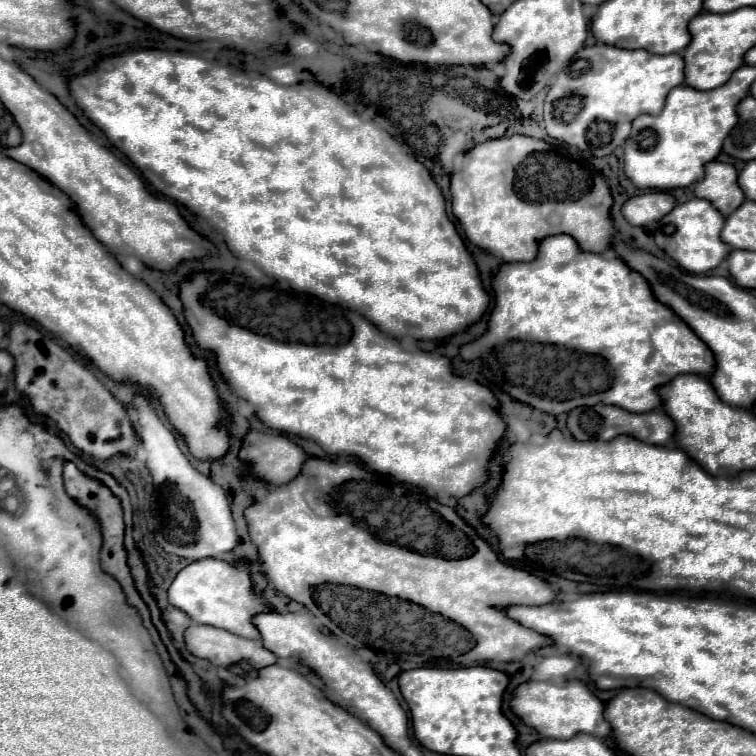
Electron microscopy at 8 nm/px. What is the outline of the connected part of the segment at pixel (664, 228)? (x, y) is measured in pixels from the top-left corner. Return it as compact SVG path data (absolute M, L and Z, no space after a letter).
M691 199L687 203L677 205L669 215L659 221L659 227L655 231L655 243L685 271L709 273L711 269L719 267L731 253L731 247L721 241L723 225L725 217L711 203L707 203L705 199Z

